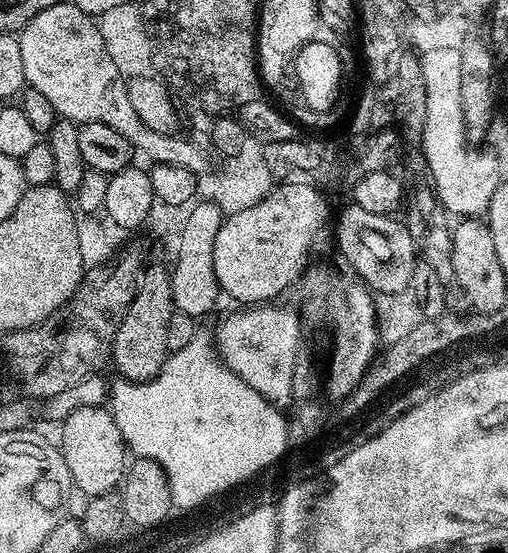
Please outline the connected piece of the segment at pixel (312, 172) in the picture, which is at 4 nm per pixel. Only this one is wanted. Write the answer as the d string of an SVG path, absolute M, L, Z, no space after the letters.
M393 131L385 135L375 135L369 141L361 135L350 136L351 141L341 141L341 143L327 143L322 137L317 137L310 144L306 144L305 140L300 138L271 143L267 149L267 158L274 180L299 180L321 189L341 186L351 189L363 177L388 170L398 157L401 145L403 146L400 134Z

